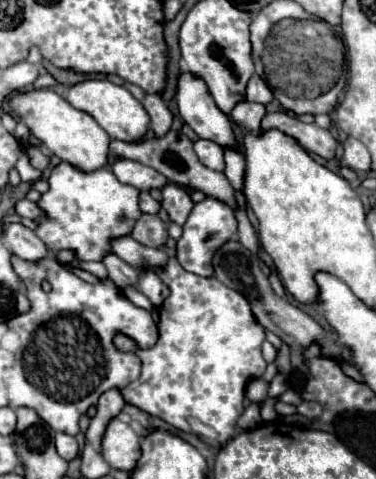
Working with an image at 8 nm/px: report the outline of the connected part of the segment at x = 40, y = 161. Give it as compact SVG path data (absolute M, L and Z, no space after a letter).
M31 145L29 149L27 149L27 155L29 155L29 159L31 159L31 165L35 167L35 169L45 169L47 165L49 165L49 157L37 147L37 145Z

